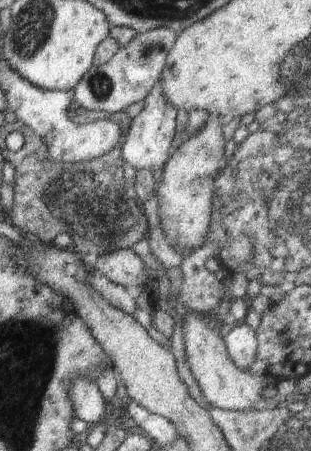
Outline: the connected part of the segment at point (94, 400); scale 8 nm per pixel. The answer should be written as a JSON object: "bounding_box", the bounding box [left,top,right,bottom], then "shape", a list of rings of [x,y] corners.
{"bounding_box":[68,376,112,426],"shape":[[[84,376],[76,378],[68,390],[70,402],[74,406],[74,414],[79,420],[92,426],[100,422],[108,422],[112,416],[112,408],[104,399],[100,390]]]}

